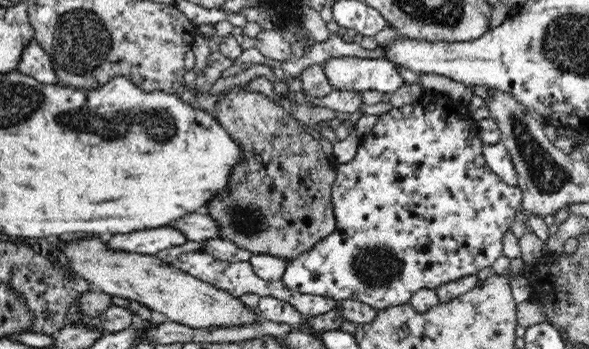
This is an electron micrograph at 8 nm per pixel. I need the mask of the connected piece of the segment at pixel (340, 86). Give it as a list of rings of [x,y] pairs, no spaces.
[[[335,57],[326,60],[322,66],[333,91],[350,90],[363,94],[374,90],[392,94],[404,83],[395,64],[389,60]]]

